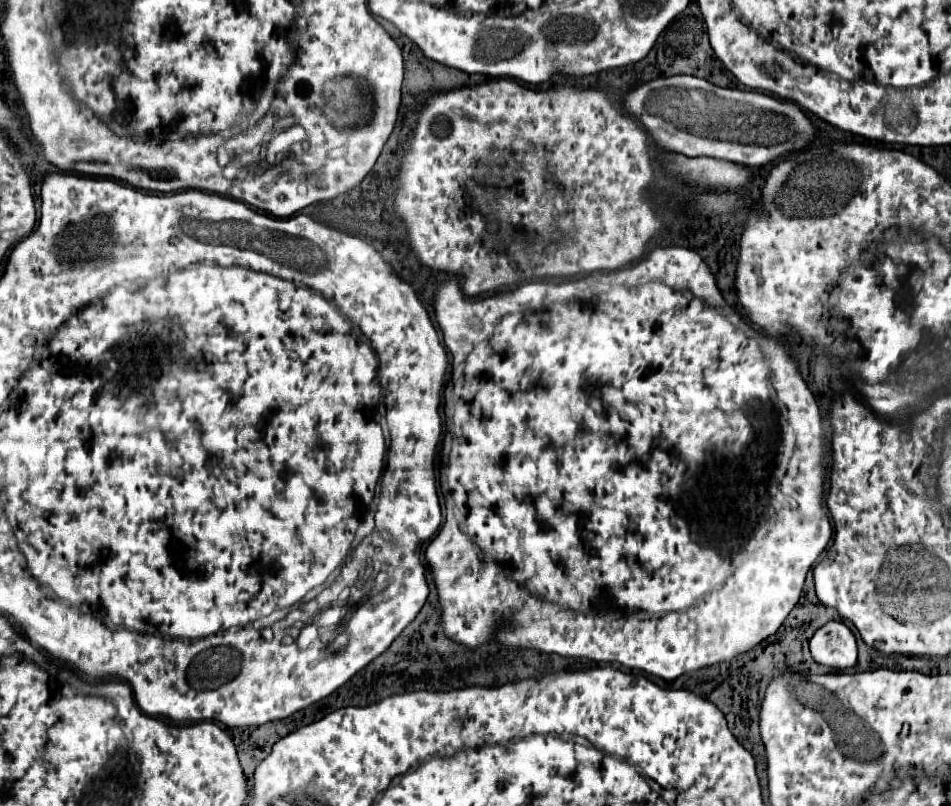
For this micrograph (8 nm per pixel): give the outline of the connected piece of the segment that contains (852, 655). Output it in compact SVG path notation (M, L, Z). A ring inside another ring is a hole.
M828 622L812 636L810 652L818 664L846 670L856 664L856 638L844 622Z

